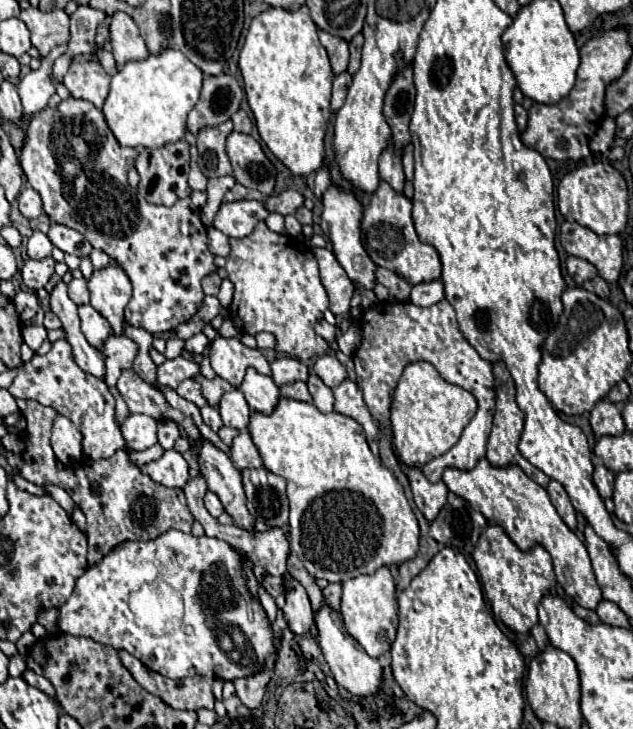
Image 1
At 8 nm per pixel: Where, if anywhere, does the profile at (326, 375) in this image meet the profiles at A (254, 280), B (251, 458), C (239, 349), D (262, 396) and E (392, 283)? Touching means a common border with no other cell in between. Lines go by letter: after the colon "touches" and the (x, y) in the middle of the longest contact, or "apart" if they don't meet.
A: touches (319, 356)
B: apart
C: apart
D: apart
E: apart

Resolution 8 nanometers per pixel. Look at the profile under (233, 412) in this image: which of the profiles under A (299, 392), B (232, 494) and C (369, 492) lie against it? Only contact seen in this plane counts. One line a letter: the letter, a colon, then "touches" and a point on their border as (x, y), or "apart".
A: apart
B: apart
C: touches (249, 420)

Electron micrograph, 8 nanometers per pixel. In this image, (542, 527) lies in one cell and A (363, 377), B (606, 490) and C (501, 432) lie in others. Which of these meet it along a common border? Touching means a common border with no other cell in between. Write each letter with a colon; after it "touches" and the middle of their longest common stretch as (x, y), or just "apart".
A: touches (461, 469)
B: apart
C: touches (519, 467)

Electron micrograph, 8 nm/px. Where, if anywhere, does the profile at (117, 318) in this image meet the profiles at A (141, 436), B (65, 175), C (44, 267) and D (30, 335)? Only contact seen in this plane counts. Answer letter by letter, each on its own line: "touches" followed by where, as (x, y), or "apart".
A: apart
B: touches (131, 288)
C: apart
D: apart

